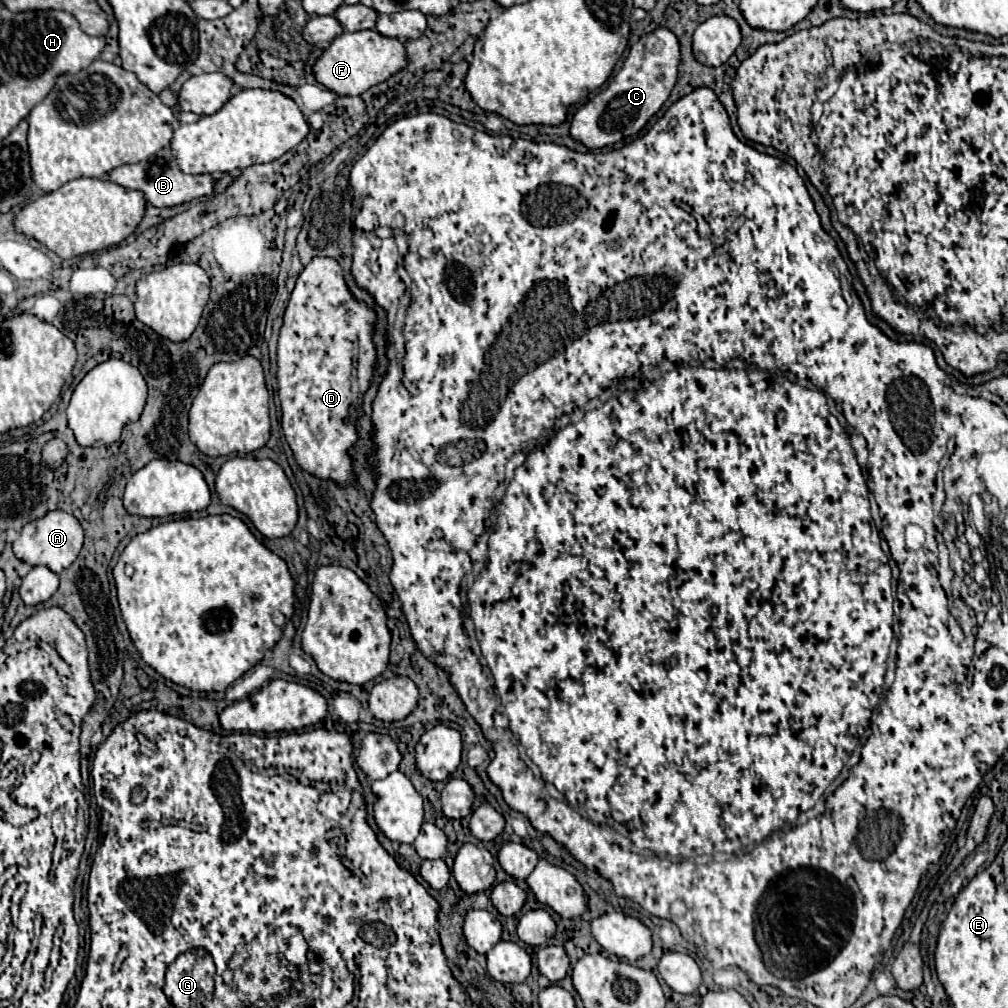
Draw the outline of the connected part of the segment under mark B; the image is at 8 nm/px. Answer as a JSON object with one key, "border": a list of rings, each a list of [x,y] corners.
{"border":[[[161,149],[155,155],[151,155],[151,159],[145,159],[141,163],[121,165],[121,167],[113,169],[109,173],[109,181],[117,183],[121,187],[133,189],[133,191],[141,191],[145,197],[145,203],[153,205],[153,207],[175,207],[185,201],[209,195],[213,191],[211,175],[185,175],[185,173],[181,173],[177,169],[169,149]]]}

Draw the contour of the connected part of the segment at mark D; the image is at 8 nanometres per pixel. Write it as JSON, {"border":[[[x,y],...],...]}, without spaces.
{"border":[[[315,257],[297,279],[278,337],[277,383],[283,413],[281,427],[285,439],[303,469],[317,473],[317,477],[345,481],[345,485],[353,477],[347,449],[357,441],[355,419],[361,415],[361,397],[369,387],[371,371],[375,365],[373,321],[375,315],[363,303],[357,303],[351,297],[337,261],[329,257]]]}

